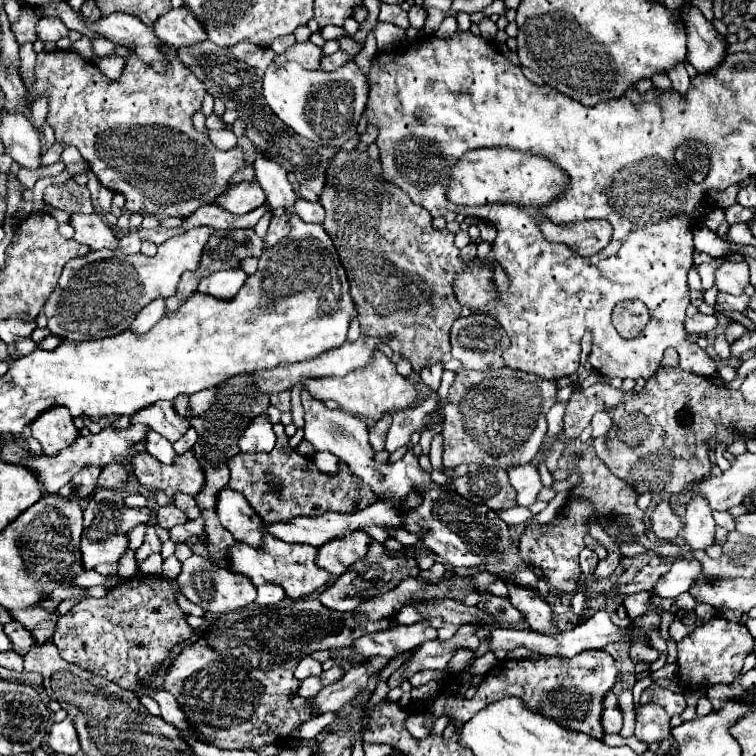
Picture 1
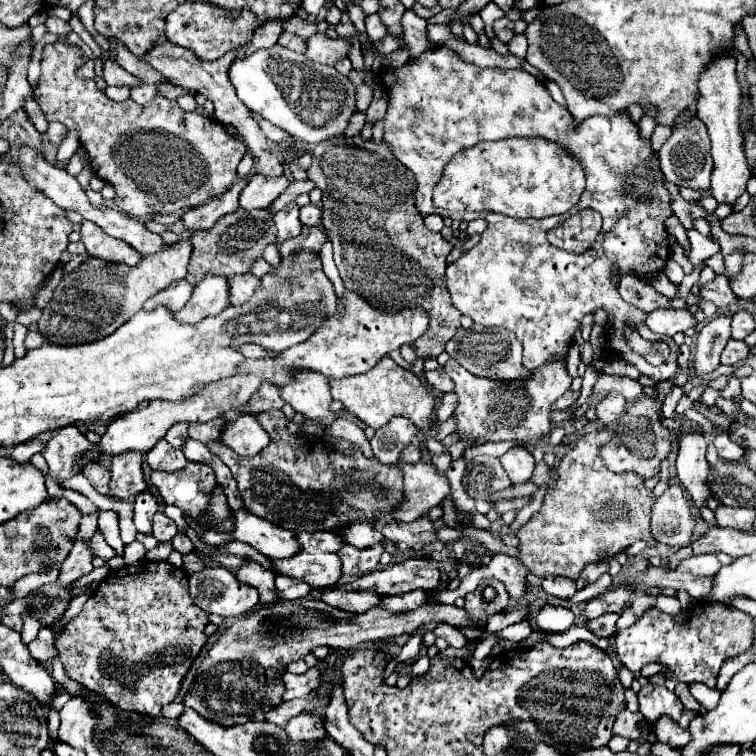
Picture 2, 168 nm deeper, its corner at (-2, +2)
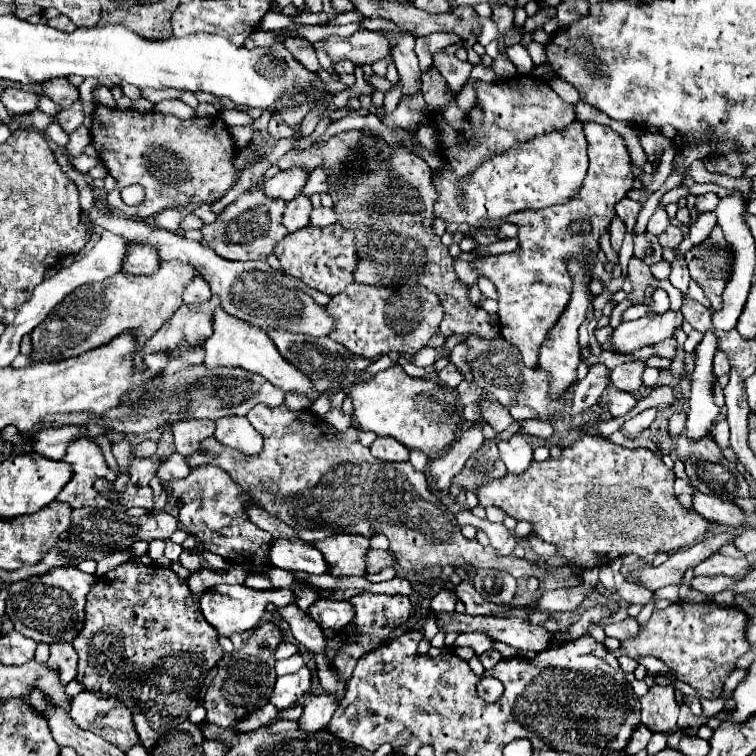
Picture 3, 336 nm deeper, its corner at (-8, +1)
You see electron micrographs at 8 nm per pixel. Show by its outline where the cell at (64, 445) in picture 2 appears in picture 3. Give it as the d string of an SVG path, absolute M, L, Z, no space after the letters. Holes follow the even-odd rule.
M80 437L80 441L72 441L72 445L68 445L68 453L66 453L66 457L64 457L62 461L72 467L74 475L72 475L72 479L62 487L62 491L58 493L58 497L56 497L58 501L68 503L68 505L74 507L74 509L78 509L78 507L94 507L94 509L108 507L108 509L116 509L116 511L126 511L126 507L118 505L118 501L110 501L110 499L106 499L104 495L100 495L100 493L94 489L96 477L106 477L106 479L112 483L112 481L118 477L118 473L110 471L110 467L108 467L106 461L104 461L104 455L102 455L100 447L98 447L92 439Z

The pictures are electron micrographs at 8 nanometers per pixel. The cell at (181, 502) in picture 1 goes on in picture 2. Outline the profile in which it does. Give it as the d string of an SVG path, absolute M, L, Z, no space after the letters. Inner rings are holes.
M176 534L174 540L172 540L172 546L174 546L174 550L180 552L182 556L188 554L188 552L194 552L194 550L196 550L194 544L192 544L192 540L190 540L188 536L184 536L184 534Z

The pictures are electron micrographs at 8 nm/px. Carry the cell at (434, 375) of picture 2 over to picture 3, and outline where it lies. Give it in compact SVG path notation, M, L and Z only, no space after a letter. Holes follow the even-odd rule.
M448 363L444 369L440 369L438 371L438 377L440 377L440 381L446 385L446 387L450 387L450 389L456 389L460 383L462 383L462 373L452 365L452 363Z

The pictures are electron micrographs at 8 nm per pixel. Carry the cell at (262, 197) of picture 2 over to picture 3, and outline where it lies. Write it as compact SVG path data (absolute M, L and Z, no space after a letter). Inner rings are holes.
M292 167L292 169L280 171L272 179L268 179L262 187L264 187L266 197L270 197L270 199L292 201L302 191L302 187L306 185L306 177L308 177L308 173L304 169Z

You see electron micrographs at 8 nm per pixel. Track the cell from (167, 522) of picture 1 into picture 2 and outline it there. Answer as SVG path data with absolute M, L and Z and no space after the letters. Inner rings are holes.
M156 512L152 518L152 536L158 542L170 542L176 536L176 524L164 514L164 512Z

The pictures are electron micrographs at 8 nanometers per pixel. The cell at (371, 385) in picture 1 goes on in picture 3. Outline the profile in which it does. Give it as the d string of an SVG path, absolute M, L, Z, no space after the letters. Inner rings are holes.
M394 365L372 379L352 385L346 393L354 403L354 419L364 431L374 431L378 437L390 435L404 443L408 449L420 449L424 453L440 453L458 439L462 425L462 401L458 393L440 385L440 381L414 379L406 375L400 365Z

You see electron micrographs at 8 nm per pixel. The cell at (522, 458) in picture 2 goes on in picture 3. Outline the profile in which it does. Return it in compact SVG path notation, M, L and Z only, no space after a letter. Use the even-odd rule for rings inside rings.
M514 435L510 441L502 441L498 449L508 473L524 473L532 463L532 447L524 435Z

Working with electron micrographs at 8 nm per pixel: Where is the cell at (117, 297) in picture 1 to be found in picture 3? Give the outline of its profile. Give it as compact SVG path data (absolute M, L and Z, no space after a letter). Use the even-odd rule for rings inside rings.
M162 261L160 269L152 275L128 275L118 273L108 281L96 281L96 285L82 285L74 289L52 313L32 331L32 359L68 359L100 345L106 345L124 331L134 331L140 345L150 339L164 321L182 305L182 291L194 279L192 265L180 265L180 261Z

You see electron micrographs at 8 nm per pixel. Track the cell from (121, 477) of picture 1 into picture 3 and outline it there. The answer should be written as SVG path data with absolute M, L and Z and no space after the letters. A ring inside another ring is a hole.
M146 439L146 441L142 441L142 443L138 443L136 447L134 447L134 457L152 457L156 453L156 443L154 441L150 441L150 439Z

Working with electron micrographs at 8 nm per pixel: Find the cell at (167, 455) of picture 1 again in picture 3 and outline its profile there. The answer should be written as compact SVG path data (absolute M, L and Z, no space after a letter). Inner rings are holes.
M172 453L170 457L166 457L158 469L158 479L168 483L172 479L180 479L186 477L190 473L188 469L188 461L180 455L180 453Z

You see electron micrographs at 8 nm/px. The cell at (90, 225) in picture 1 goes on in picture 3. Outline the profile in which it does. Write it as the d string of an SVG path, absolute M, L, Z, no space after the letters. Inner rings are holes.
M132 245L128 257L124 257L124 273L134 275L152 275L160 265L156 249L150 245Z

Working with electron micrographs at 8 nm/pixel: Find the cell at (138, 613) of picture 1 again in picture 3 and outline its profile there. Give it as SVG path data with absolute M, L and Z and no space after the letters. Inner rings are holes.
M126 561L114 567L92 585L86 597L84 627L72 645L78 653L76 681L82 683L84 689L100 693L100 697L120 699L132 711L136 733L146 751L152 751L166 731L188 719L190 711L198 705L196 699L202 681L224 655L218 643L218 633L204 621L200 601L192 595L188 579L178 577L170 567L136 561Z

